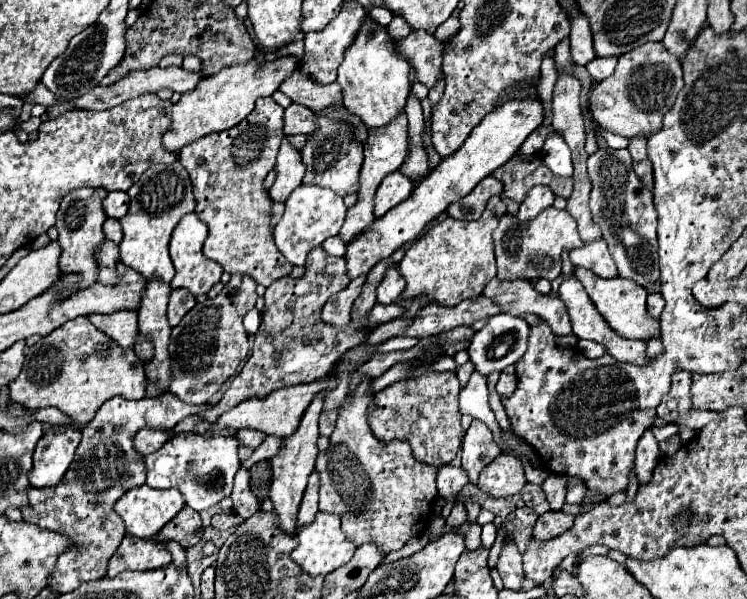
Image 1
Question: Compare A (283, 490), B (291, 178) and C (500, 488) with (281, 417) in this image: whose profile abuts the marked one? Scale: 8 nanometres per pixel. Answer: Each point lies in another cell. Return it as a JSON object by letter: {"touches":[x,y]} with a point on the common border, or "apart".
{"A":{"touches":[304,412]},"B":"apart","C":"apart"}

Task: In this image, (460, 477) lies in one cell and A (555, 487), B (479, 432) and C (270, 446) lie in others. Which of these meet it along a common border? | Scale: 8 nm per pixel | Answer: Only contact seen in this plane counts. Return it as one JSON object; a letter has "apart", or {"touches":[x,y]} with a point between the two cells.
{"A":"apart","B":{"touches":[466,472]},"C":"apart"}

